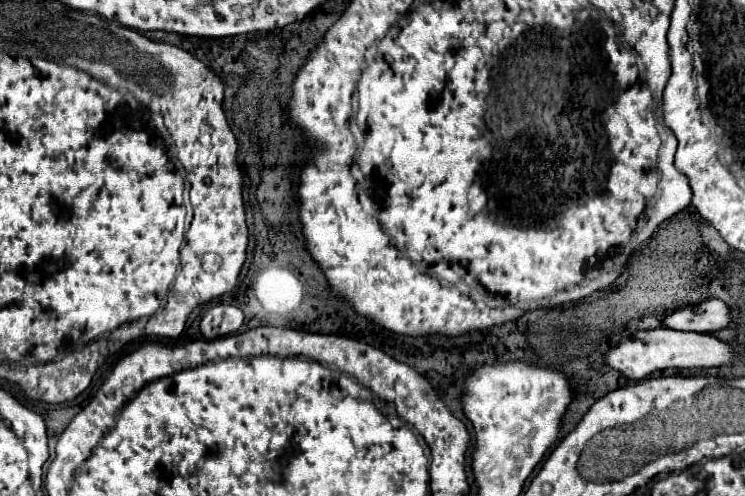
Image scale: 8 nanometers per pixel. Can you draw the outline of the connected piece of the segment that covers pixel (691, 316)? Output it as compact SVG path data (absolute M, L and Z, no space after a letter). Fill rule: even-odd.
M707 299L697 305L681 307L663 319L663 325L679 331L711 333L729 323L729 307L719 299Z

